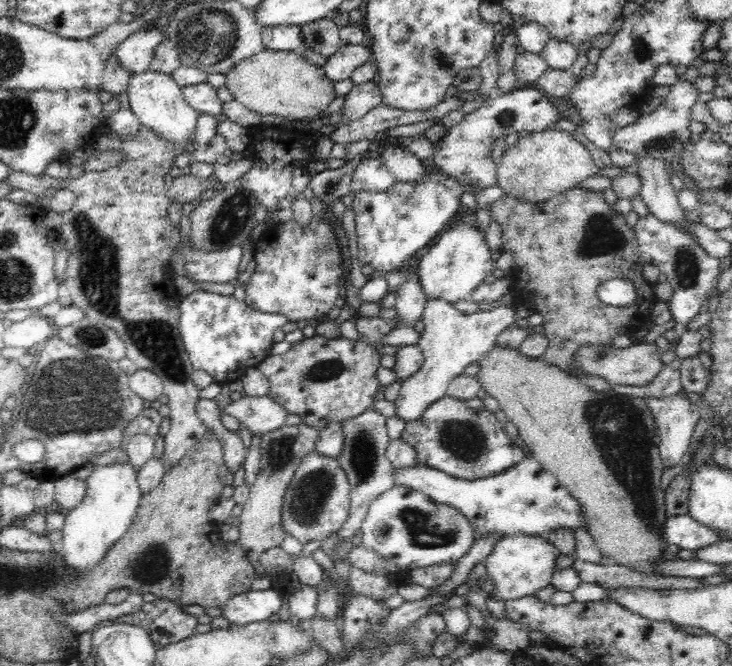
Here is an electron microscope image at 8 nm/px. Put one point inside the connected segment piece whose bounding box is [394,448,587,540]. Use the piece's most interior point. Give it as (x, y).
(525, 499)

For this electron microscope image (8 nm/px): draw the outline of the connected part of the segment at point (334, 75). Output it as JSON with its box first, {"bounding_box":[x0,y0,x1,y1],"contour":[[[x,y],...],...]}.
{"bounding_box":[321,44,373,82],"contour":[[[367,44],[342,46],[321,67],[332,82],[340,82],[350,78],[350,75],[366,62],[373,62],[371,48]]]}

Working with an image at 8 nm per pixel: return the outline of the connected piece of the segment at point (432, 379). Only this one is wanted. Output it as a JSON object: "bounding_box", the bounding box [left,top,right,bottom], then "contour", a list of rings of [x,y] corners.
{"bounding_box":[395,297,516,423],"contour":[[[431,297],[426,300],[426,306],[423,307],[422,322],[425,324],[424,330],[419,334],[418,348],[422,349],[424,360],[420,370],[413,374],[411,378],[402,382],[400,395],[395,402],[396,416],[406,421],[406,423],[421,418],[424,411],[431,403],[437,402],[446,395],[450,382],[454,378],[462,375],[466,366],[476,363],[487,351],[494,346],[496,337],[508,328],[516,320],[516,307],[500,305],[499,307],[488,307],[484,310],[478,310],[472,314],[463,313],[457,310],[452,303],[445,299]]]}

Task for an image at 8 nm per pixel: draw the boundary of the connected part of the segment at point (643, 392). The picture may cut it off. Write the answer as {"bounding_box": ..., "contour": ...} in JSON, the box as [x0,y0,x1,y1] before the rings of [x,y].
{"bounding_box":[610,358,683,399],"contour":[[[675,358],[662,367],[656,378],[647,386],[624,386],[615,384],[610,388],[614,394],[629,395],[646,399],[647,397],[665,398],[678,395],[683,388],[680,377],[680,363],[682,358]]]}

